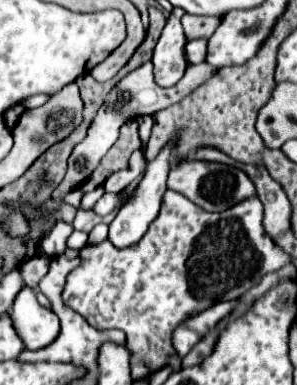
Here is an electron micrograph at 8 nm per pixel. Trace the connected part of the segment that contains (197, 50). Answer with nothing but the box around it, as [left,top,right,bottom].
[185,40,207,64]

